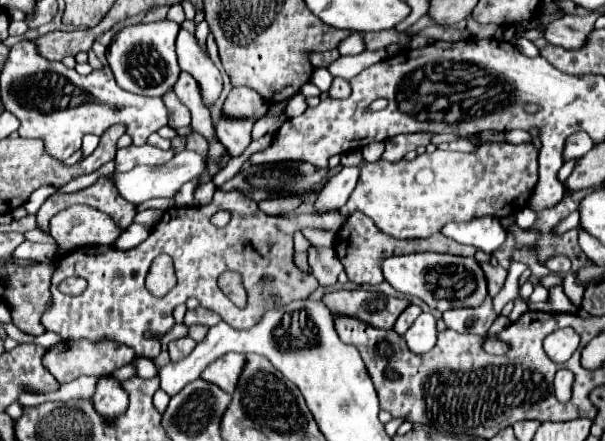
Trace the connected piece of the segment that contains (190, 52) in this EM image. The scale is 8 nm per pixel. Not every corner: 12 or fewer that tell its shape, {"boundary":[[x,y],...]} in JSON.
{"boundary":[[186,29],[176,37],[180,69],[198,81],[202,103],[222,91],[220,71]]}

